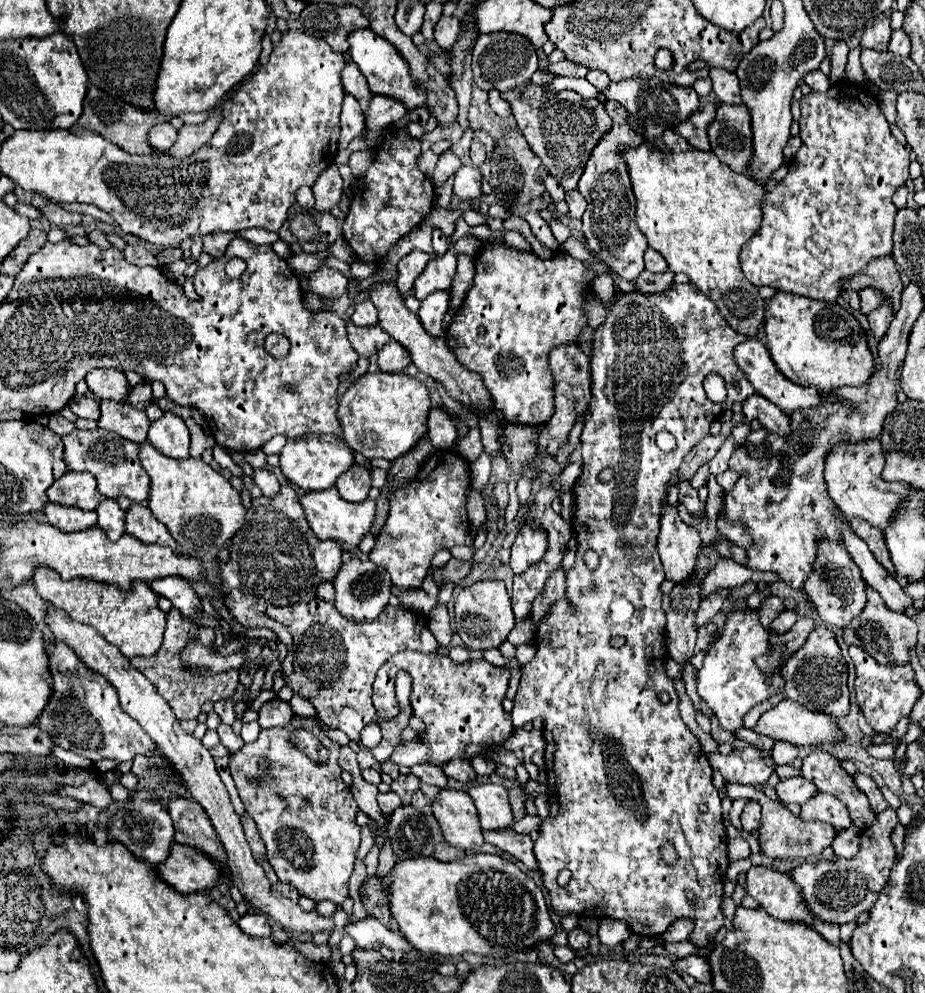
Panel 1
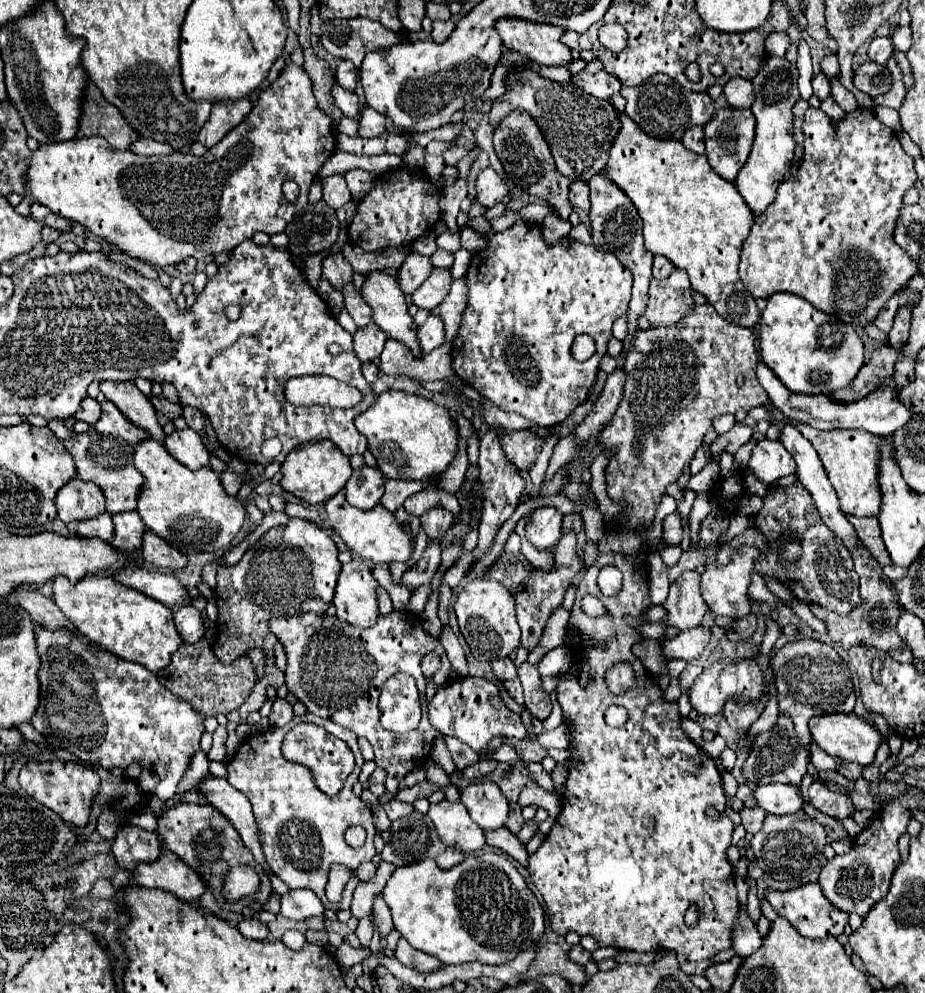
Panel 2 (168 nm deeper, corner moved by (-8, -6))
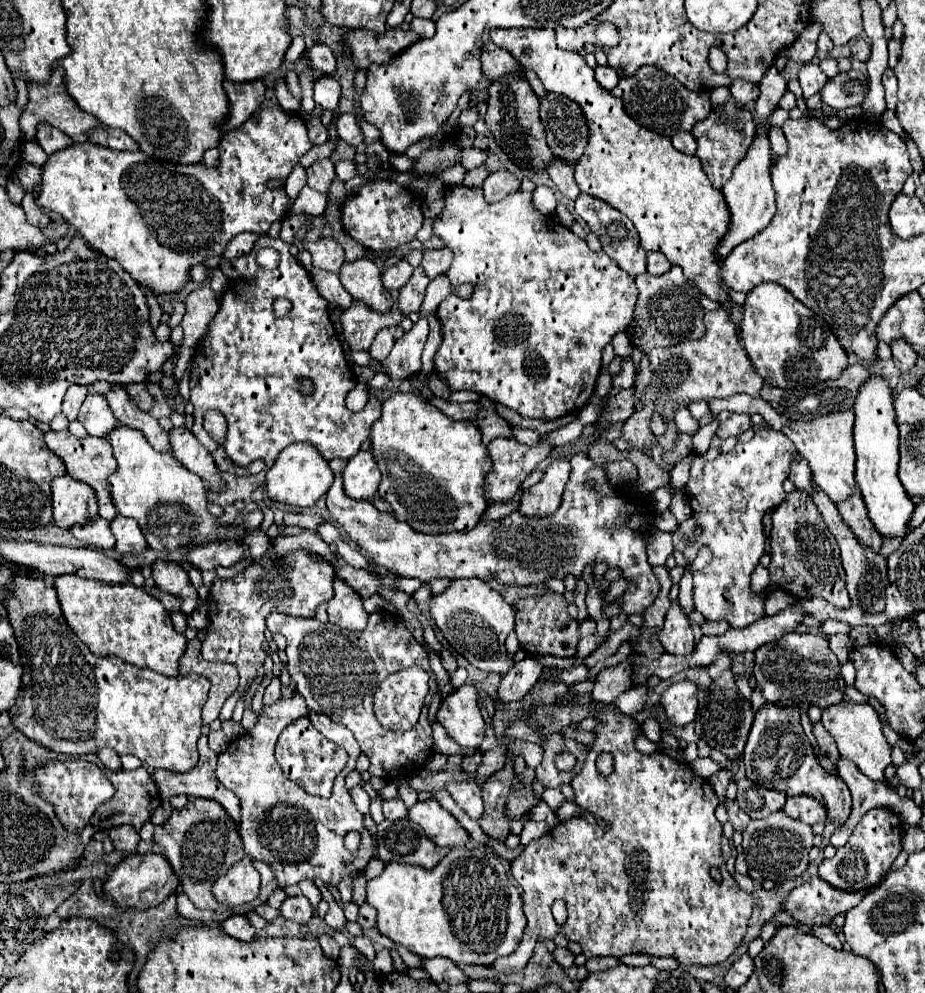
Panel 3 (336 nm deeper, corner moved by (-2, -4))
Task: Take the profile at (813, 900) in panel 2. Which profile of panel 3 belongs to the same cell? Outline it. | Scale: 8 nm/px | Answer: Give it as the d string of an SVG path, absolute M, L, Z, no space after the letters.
M815 876L789 892L783 902L783 910L803 926L815 928L831 924L839 914L847 914L861 898L863 894L857 896L849 892L837 892L833 886L827 886Z

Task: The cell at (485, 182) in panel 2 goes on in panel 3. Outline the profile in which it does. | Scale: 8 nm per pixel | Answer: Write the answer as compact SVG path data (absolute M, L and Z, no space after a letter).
M497 170L497 172L491 172L485 182L483 182L483 194L485 194L485 200L487 202L499 202L503 200L507 194L511 192L517 192L519 190L519 180L509 174L507 170Z

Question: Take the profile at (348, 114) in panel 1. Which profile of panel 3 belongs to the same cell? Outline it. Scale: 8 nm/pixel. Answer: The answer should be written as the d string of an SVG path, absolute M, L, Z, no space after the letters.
M321 76L317 78L315 82L315 102L321 106L321 108L327 108L327 110L337 110L339 106L339 96L341 96L341 86L335 78L331 76Z

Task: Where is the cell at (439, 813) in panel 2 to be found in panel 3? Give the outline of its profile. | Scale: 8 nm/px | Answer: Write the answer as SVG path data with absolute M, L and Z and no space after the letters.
M437 800L417 802L409 808L409 818L423 828L423 832L439 846L463 846L469 840L469 832L457 822L457 818L447 812Z

